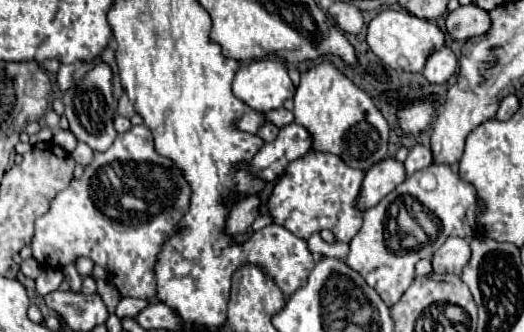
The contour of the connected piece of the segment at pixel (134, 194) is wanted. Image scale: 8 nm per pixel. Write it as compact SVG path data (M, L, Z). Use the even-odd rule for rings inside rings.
M147 125L131 127L127 133L119 133L107 151L95 151L93 161L85 167L81 177L73 177L69 187L59 191L51 201L51 209L35 221L35 235L31 239L33 259L47 269L61 269L75 263L79 257L89 257L95 265L107 271L107 281L113 283L123 297L155 299L155 275L153 265L163 239L175 233L177 221L189 207L189 185L181 177L181 171L161 157L153 147L153 135Z

